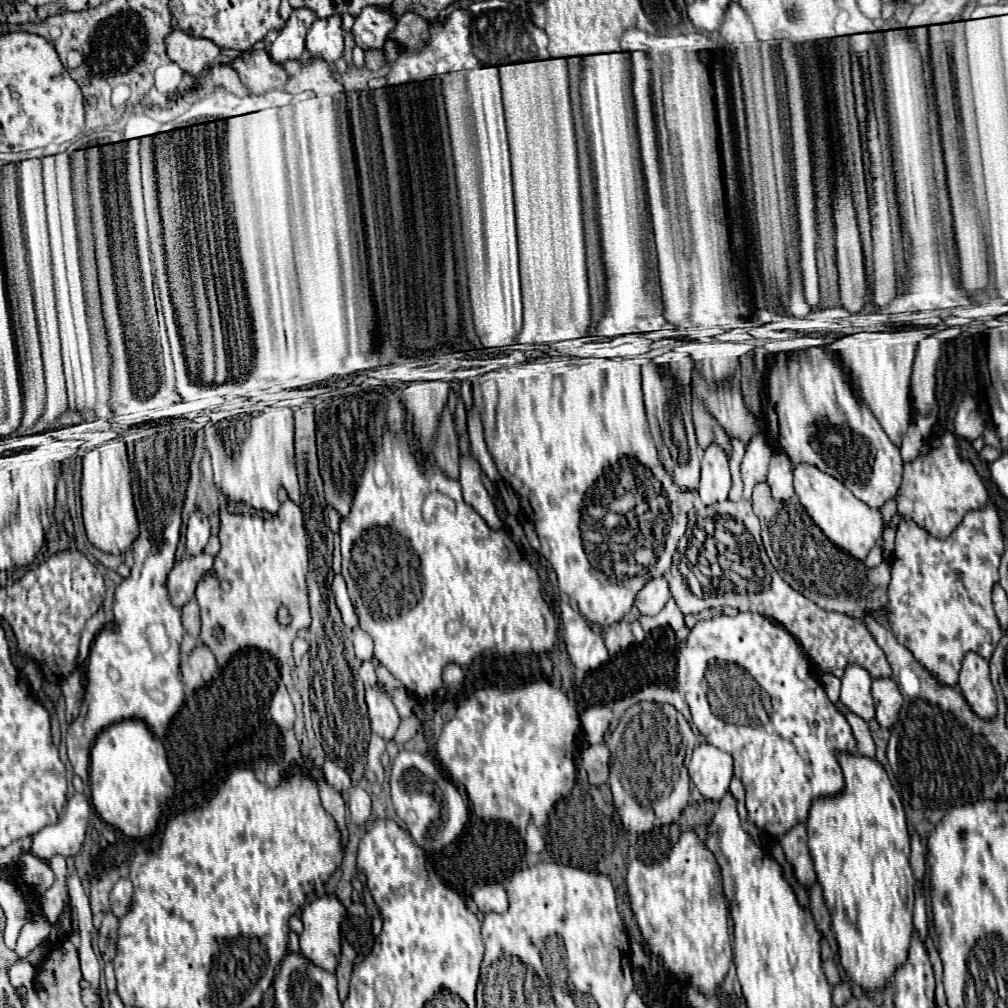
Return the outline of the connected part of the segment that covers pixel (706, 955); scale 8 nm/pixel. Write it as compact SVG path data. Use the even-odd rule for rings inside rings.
M694 831L682 833L670 855L656 865L630 861L626 885L634 919L652 951L660 953L662 963L672 973L684 973L706 995L714 993L732 963L728 903L722 893L718 863L698 835Z

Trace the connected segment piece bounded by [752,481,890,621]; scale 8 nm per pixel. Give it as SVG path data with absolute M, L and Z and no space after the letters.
M756 483L752 495L754 513L762 525L764 549L784 581L796 591L812 599L818 607L828 611L838 611L848 617L864 621L866 615L882 619L888 613L888 583L890 583L890 563L866 569L866 565L836 547L816 525L808 525L806 517L794 519L786 509L784 501L776 501L770 493L768 483Z

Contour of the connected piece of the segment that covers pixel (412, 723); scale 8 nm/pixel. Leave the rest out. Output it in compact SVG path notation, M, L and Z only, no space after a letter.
M410 715L408 719L402 719L402 723L400 723L400 727L398 727L396 735L394 735L394 741L400 743L400 745L406 743L406 741L410 741L418 733L418 729L420 729L418 717L416 715Z

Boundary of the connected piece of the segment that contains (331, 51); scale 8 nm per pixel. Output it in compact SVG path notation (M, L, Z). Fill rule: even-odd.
M326 17L316 19L312 29L306 35L306 49L312 53L312 57L322 57L328 63L334 63L342 57L344 51L344 39L342 39L342 17Z

